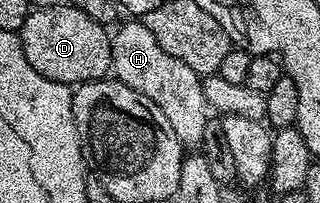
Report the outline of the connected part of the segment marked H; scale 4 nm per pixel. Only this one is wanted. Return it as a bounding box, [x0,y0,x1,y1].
[111,21,210,149]

